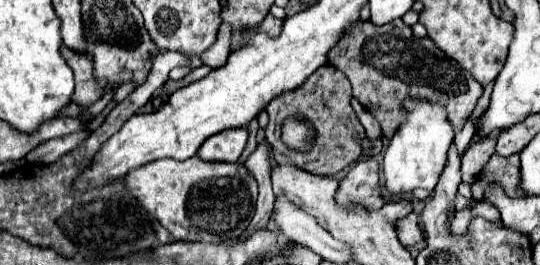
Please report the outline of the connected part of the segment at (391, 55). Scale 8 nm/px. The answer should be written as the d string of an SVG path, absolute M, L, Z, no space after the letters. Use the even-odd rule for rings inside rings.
M400 19L376 27L370 21L360 21L354 25L344 39L328 53L330 65L336 65L348 77L354 97L364 105L368 113L380 123L382 135L390 139L394 131L404 123L406 99L418 99L436 103L446 109L448 121L460 131L460 121L472 115L478 97L482 95L482 85L464 71L456 61L446 57L432 39L416 39L408 25Z

